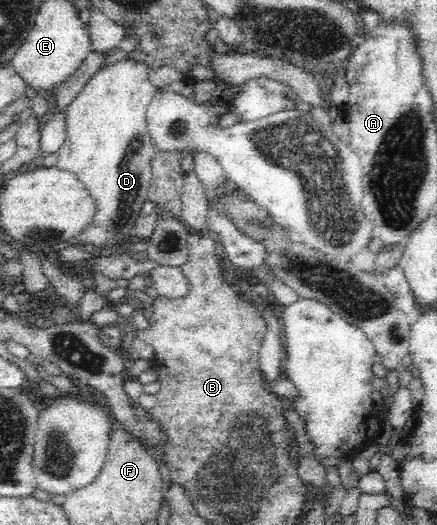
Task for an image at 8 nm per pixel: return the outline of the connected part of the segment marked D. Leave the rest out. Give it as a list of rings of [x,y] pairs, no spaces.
[[[119,60],[111,66],[99,68],[73,101],[64,110],[65,141],[59,148],[56,167],[76,174],[85,187],[96,198],[97,214],[88,228],[73,238],[73,244],[93,244],[95,253],[108,253],[110,250],[127,249],[134,239],[129,235],[135,219],[138,217],[142,204],[148,199],[149,181],[152,175],[151,159],[156,153],[152,137],[147,128],[146,110],[154,97],[157,88],[148,78],[150,68],[143,62]]]

